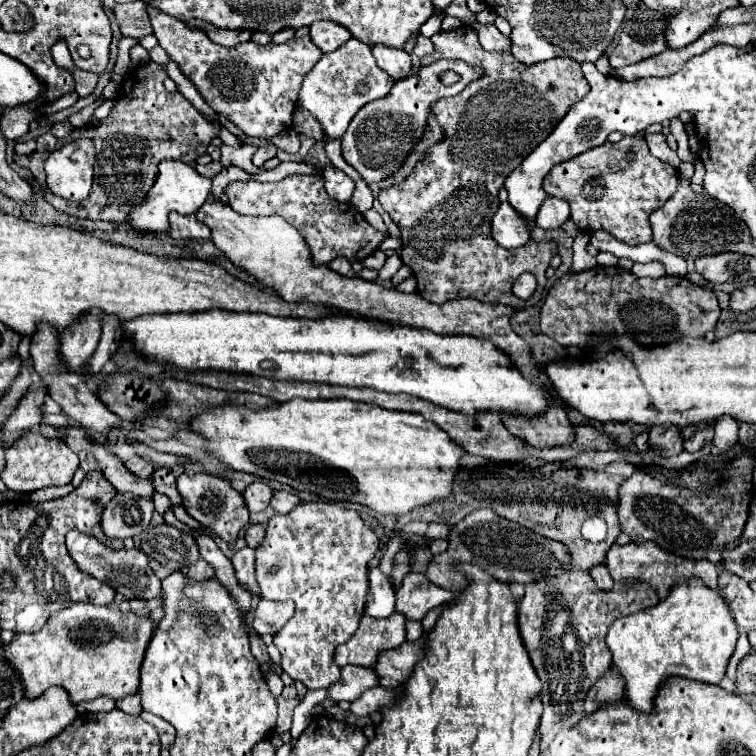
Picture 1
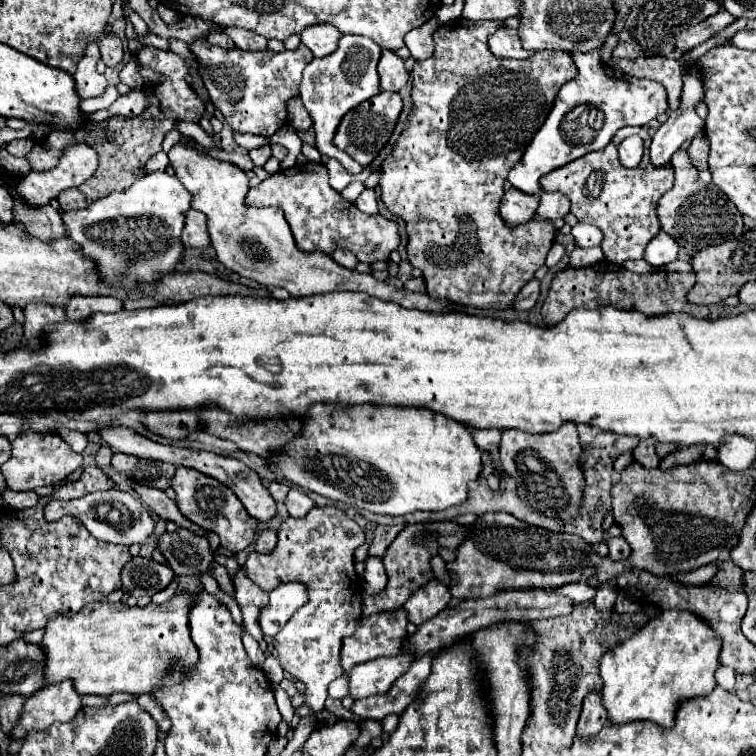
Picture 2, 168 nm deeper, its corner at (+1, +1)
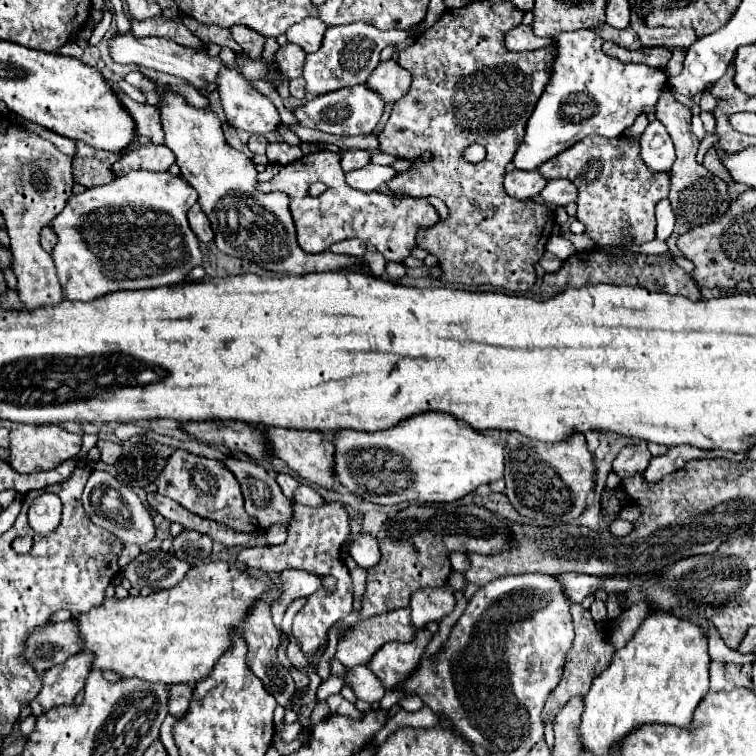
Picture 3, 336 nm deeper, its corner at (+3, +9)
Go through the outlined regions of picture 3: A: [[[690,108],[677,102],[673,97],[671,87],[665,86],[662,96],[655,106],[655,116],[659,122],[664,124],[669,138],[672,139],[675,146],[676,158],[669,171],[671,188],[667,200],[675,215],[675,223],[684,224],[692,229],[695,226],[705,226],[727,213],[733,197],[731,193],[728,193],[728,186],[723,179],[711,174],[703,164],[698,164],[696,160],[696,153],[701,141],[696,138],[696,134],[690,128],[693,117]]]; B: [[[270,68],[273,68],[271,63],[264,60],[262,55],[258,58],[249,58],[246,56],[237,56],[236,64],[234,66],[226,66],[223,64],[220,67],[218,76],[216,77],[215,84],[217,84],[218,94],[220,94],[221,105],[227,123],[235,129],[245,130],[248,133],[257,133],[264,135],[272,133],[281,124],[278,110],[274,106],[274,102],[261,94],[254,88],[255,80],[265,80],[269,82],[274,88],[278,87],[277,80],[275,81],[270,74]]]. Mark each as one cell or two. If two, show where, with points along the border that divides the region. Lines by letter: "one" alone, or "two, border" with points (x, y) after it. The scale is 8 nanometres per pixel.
A: one
B: one

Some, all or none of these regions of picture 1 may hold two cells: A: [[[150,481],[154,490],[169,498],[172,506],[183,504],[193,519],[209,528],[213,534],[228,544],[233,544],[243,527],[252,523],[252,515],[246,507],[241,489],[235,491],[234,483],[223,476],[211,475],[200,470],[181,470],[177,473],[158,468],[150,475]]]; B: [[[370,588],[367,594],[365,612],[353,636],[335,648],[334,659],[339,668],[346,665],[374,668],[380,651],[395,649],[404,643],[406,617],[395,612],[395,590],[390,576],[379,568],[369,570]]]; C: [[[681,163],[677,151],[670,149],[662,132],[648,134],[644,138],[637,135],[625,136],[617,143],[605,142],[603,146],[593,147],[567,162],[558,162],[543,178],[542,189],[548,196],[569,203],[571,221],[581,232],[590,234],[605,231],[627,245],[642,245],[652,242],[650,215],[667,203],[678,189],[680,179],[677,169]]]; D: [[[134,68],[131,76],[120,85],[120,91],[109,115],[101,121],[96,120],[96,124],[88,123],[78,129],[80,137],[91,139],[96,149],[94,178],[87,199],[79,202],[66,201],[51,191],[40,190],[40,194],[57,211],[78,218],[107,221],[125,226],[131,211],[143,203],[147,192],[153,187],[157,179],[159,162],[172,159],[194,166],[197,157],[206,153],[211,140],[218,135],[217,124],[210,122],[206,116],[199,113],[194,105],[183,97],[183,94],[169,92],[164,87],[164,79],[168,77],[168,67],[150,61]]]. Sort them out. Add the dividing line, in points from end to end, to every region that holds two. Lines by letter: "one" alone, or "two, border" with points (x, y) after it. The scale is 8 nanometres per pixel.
A: two, border (177, 473), (175, 485), (182, 503)
B: two, border (394, 612), (384, 618), (375, 618), (366, 613), (364, 614)
C: two, border (644, 137), (649, 151), (676, 169)
D: one

